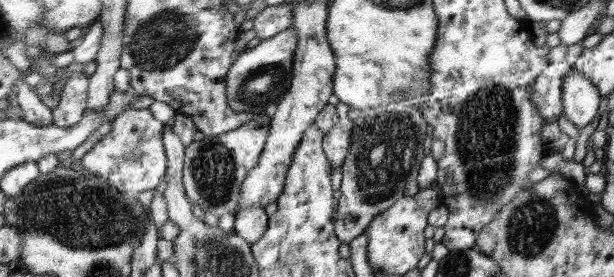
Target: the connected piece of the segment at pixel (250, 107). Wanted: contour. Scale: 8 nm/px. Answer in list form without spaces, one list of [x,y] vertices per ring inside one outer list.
[[[286,29],[277,36],[262,40],[256,48],[246,48],[241,52],[226,78],[232,110],[256,115],[274,115],[278,101],[286,94],[286,90],[291,88],[298,36],[296,30]]]

